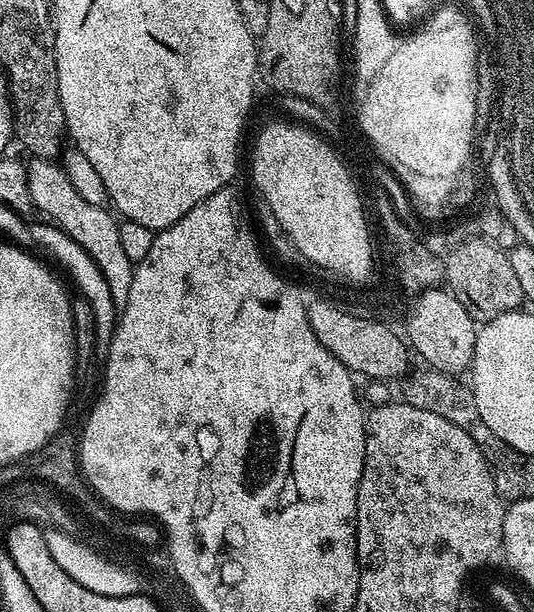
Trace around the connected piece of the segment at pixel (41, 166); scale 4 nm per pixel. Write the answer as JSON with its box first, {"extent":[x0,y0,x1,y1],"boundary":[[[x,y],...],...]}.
{"extent":[27,158,136,308],"boundary":[[[32,158],[27,163],[27,167],[28,194],[32,198],[33,207],[37,211],[40,209],[49,223],[59,227],[61,232],[74,240],[75,244],[81,245],[86,250],[90,259],[94,260],[99,271],[102,272],[102,277],[106,280],[110,294],[113,296],[113,304],[118,308],[124,307],[130,296],[130,284],[134,281],[136,268],[122,248],[119,235],[120,222],[112,219],[113,211],[85,201],[71,184],[64,167],[55,161],[47,158]]]}

